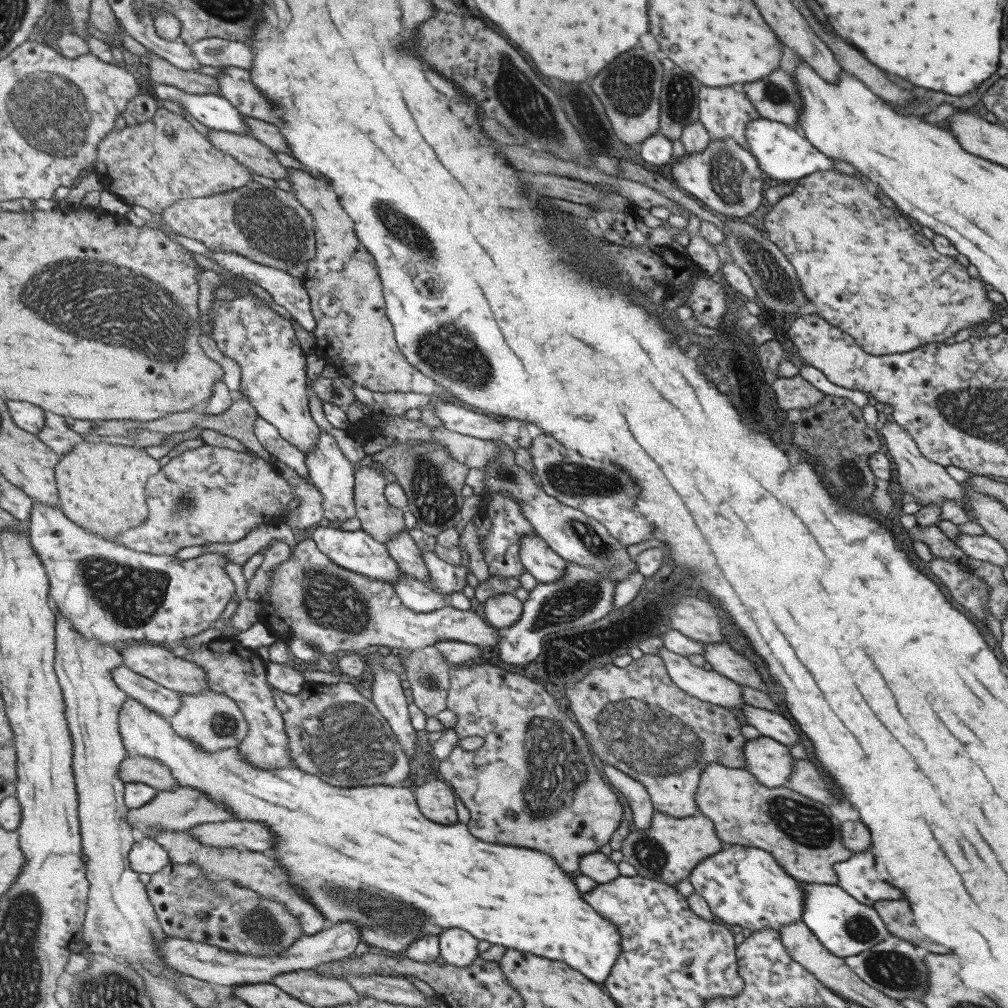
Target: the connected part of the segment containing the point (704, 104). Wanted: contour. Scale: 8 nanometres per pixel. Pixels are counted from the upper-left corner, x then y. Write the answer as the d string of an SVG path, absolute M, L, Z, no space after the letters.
M700 86L698 118L708 130L711 140L729 137L747 149L745 123L759 117L745 94L738 89Z

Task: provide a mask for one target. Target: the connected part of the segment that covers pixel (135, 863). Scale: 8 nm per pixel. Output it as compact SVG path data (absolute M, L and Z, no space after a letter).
M151 837L137 841L130 853L133 870L139 874L154 875L161 872L170 862L169 851Z

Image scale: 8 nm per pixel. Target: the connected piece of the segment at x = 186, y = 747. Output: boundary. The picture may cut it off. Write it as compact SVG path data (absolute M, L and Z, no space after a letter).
M128 697L120 712L120 733L122 734L125 748L129 756L146 756L147 758L156 758L163 764L166 764L176 778L181 787L191 787L203 791L205 795L210 796L215 802L224 804L228 810L234 813L239 820L256 820L264 822L273 832L277 834L277 844L275 844L275 856L277 860L287 868L293 884L307 896L307 898L321 911L322 916L330 921L331 926L340 924L340 922L356 922L362 934L362 940L389 952L406 952L406 950L419 940L424 934L434 934L440 936L450 928L461 928L470 932L475 938L485 940L491 944L500 944L506 948L514 948L528 953L535 953L537 956L549 958L551 960L566 962L575 970L582 972L587 978L596 983L603 984L606 978L612 973L616 960L620 957L622 951L622 936L620 930L614 922L603 918L593 906L587 904L581 896L583 892L577 890L574 878L570 878L557 866L557 861L546 852L539 850L527 850L527 848L515 848L515 846L501 846L501 844L489 844L473 836L468 827L468 823L457 822L455 824L445 824L433 822L421 814L417 808L417 798L415 792L409 788L401 786L361 786L355 788L339 788L331 786L331 783L323 782L320 776L306 773L295 764L287 768L265 770L256 767L252 762L244 759L238 747L213 751L206 751L201 745L194 743L187 737L182 737L172 725L170 718L155 712L152 708L141 704L138 700Z

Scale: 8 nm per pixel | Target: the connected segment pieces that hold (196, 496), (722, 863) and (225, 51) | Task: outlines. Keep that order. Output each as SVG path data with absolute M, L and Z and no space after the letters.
M211 445L187 450L170 459L148 482L146 494L150 506L147 521L131 531L121 532L121 538L115 540L130 550L161 556L175 556L183 548L191 546L239 542L259 526L285 524L291 514L286 508L296 498L293 487L277 471L275 464L249 452L236 452Z
M731 846L699 861L687 880L695 894L705 900L710 913L726 926L740 926L751 932L762 928L778 930L782 924L800 920L802 890L798 881L789 878L777 862L763 850L749 846Z
M221 38L203 39L190 44L195 57L205 66L253 70L255 53L249 42L227 41Z

